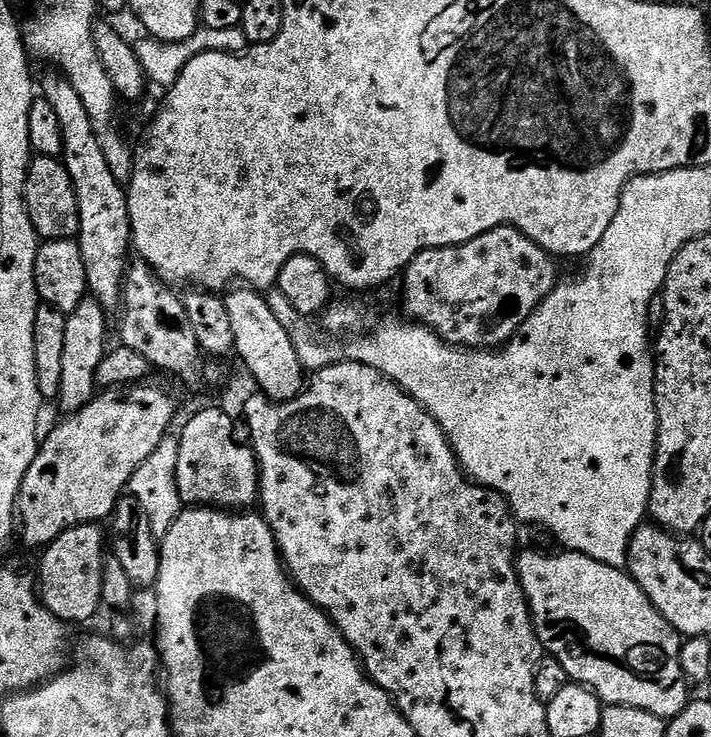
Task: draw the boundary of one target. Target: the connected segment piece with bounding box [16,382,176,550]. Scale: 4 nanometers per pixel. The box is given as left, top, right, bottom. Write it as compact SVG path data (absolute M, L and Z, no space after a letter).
M141 382L101 391L85 408L64 418L45 440L43 437L34 462L30 462L30 470L24 475L20 497L16 499L18 536L30 547L43 549L66 530L79 524L107 521L116 511L116 504L131 485L138 466L158 450L176 416L176 404L171 394L152 383Z

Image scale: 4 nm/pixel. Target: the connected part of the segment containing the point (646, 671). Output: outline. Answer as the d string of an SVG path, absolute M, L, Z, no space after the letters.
M521 551L516 558L516 573L532 611L532 625L541 649L562 662L569 681L589 688L605 705L634 706L665 718L679 714L690 703L689 685L681 679L680 633L666 622L624 568L606 566L577 552L556 551L560 552Z

